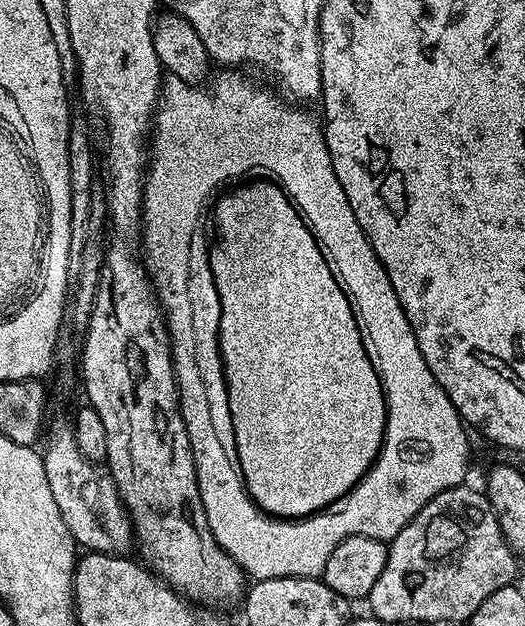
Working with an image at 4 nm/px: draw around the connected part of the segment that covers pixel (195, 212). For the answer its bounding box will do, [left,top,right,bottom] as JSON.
[141,72,470,579]

